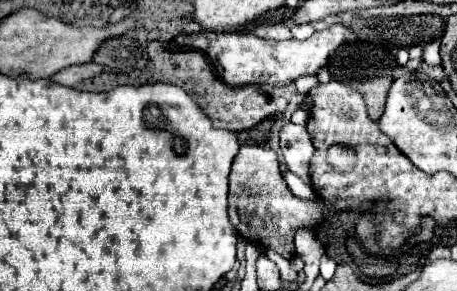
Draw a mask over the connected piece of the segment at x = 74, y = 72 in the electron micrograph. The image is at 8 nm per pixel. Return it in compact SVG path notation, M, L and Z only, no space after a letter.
M83 63L83 65L73 65L73 67L65 67L59 73L55 73L51 77L53 83L65 85L65 87L77 87L81 81L91 79L95 75L99 75L103 69L97 63Z

